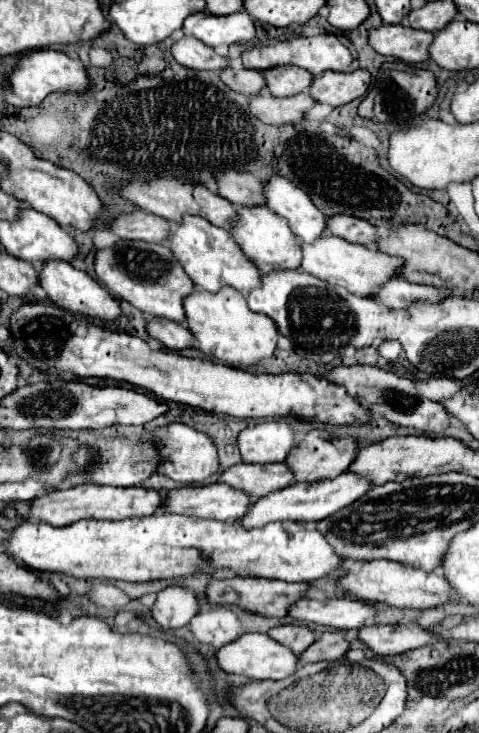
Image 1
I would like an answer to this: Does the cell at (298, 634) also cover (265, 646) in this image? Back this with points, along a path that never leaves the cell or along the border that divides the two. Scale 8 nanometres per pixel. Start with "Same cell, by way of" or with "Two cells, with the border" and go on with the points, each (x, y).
Two cells, with the border (268, 633), (271, 639), (288, 647), (299, 656)

